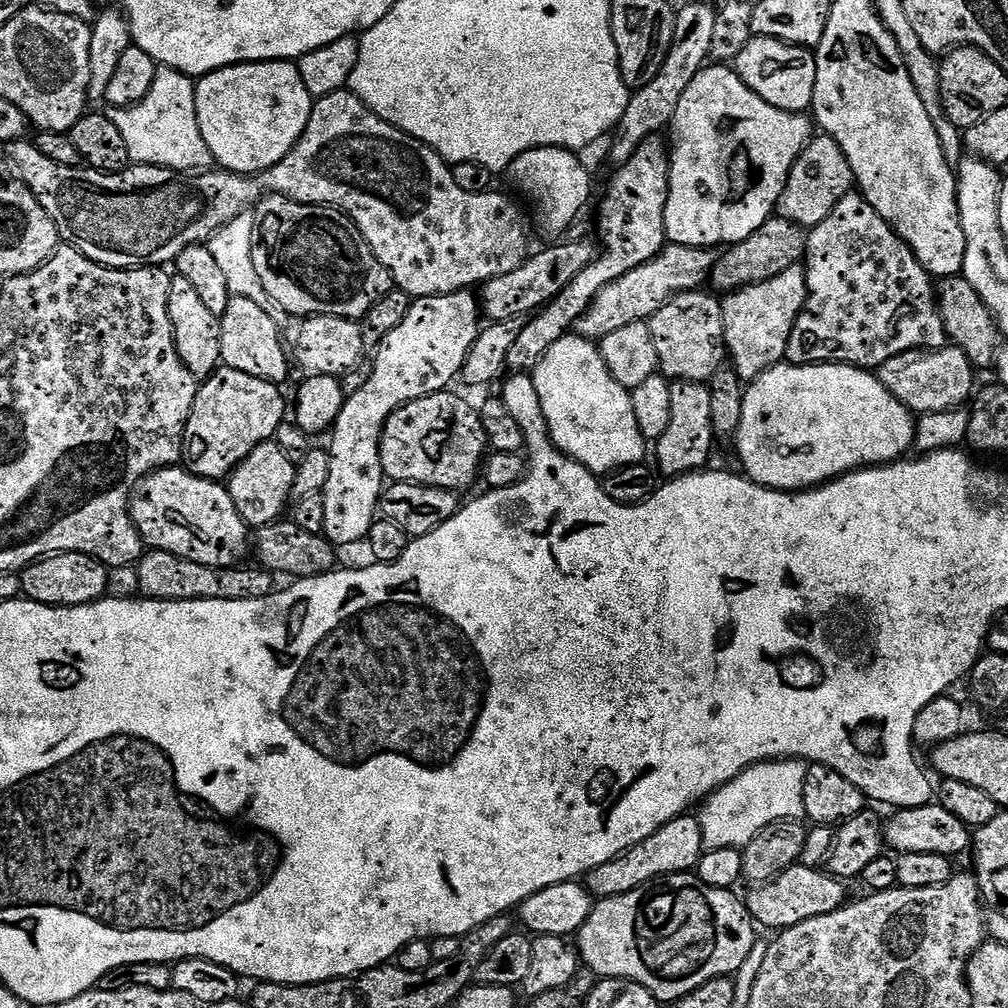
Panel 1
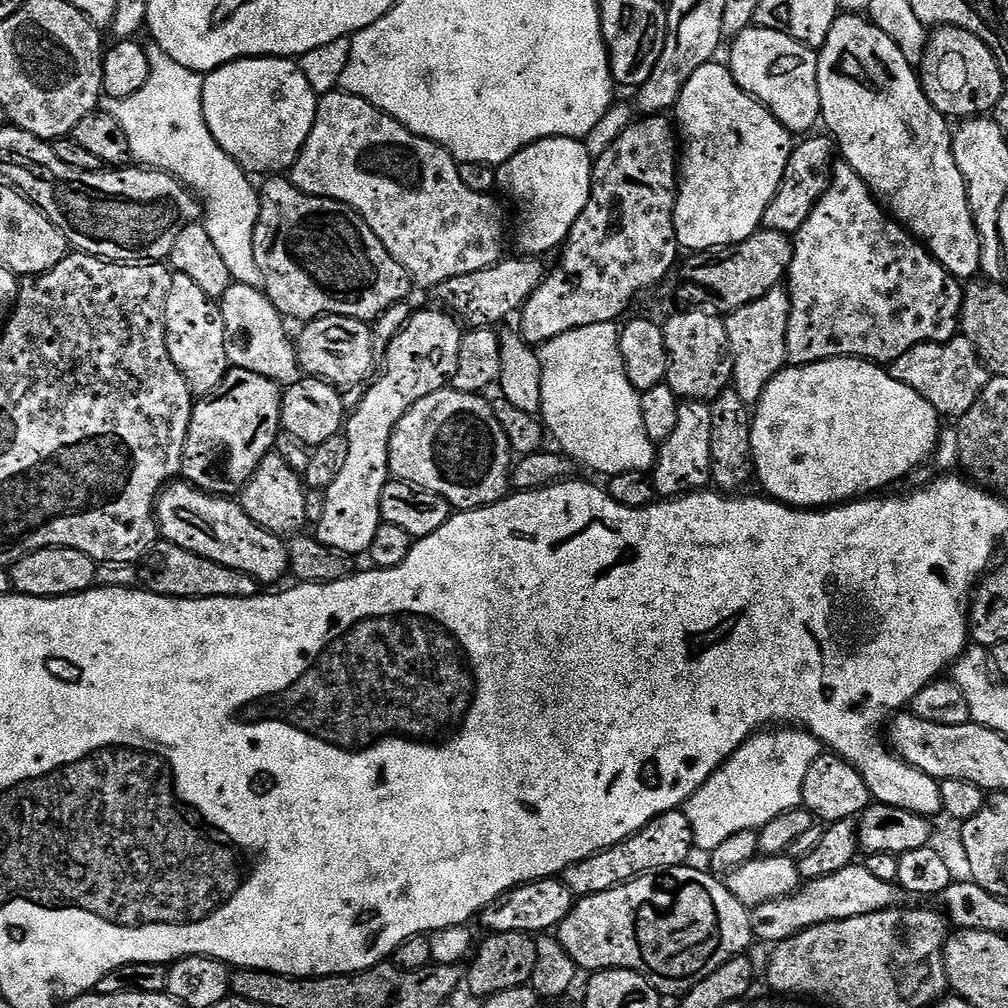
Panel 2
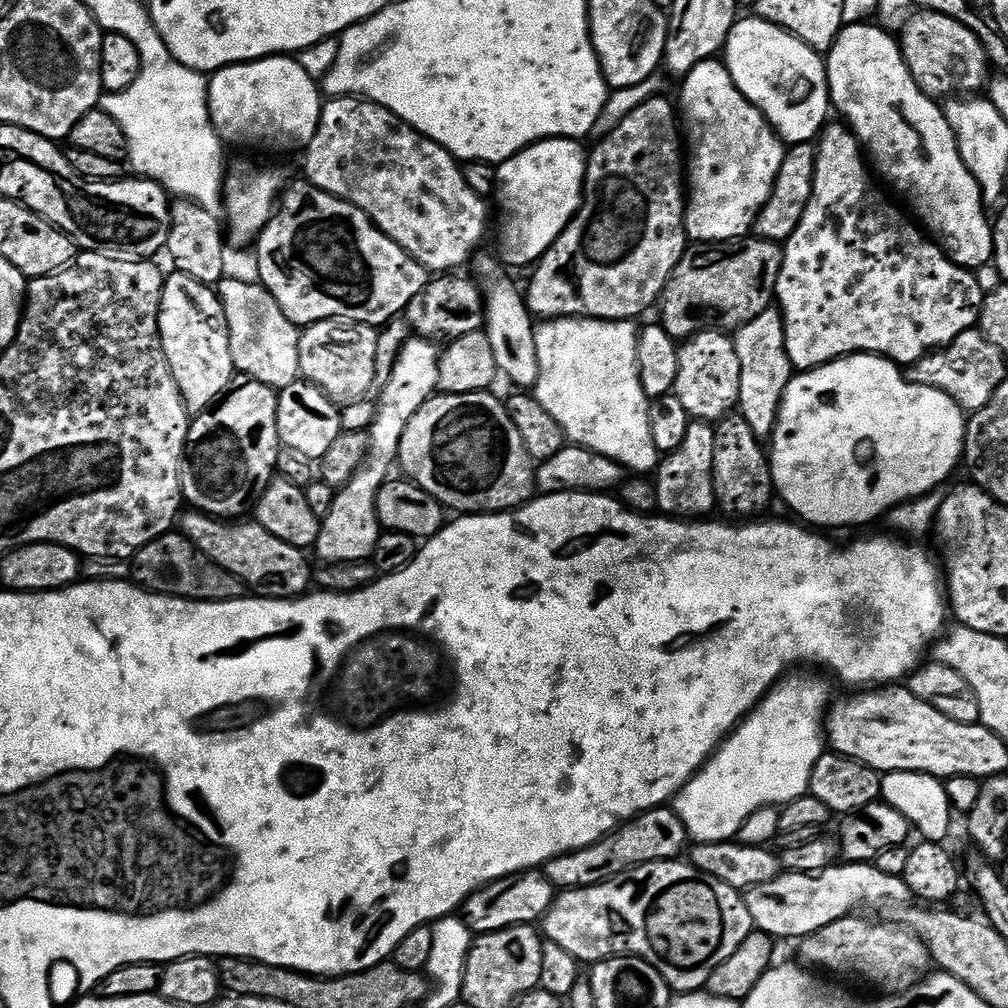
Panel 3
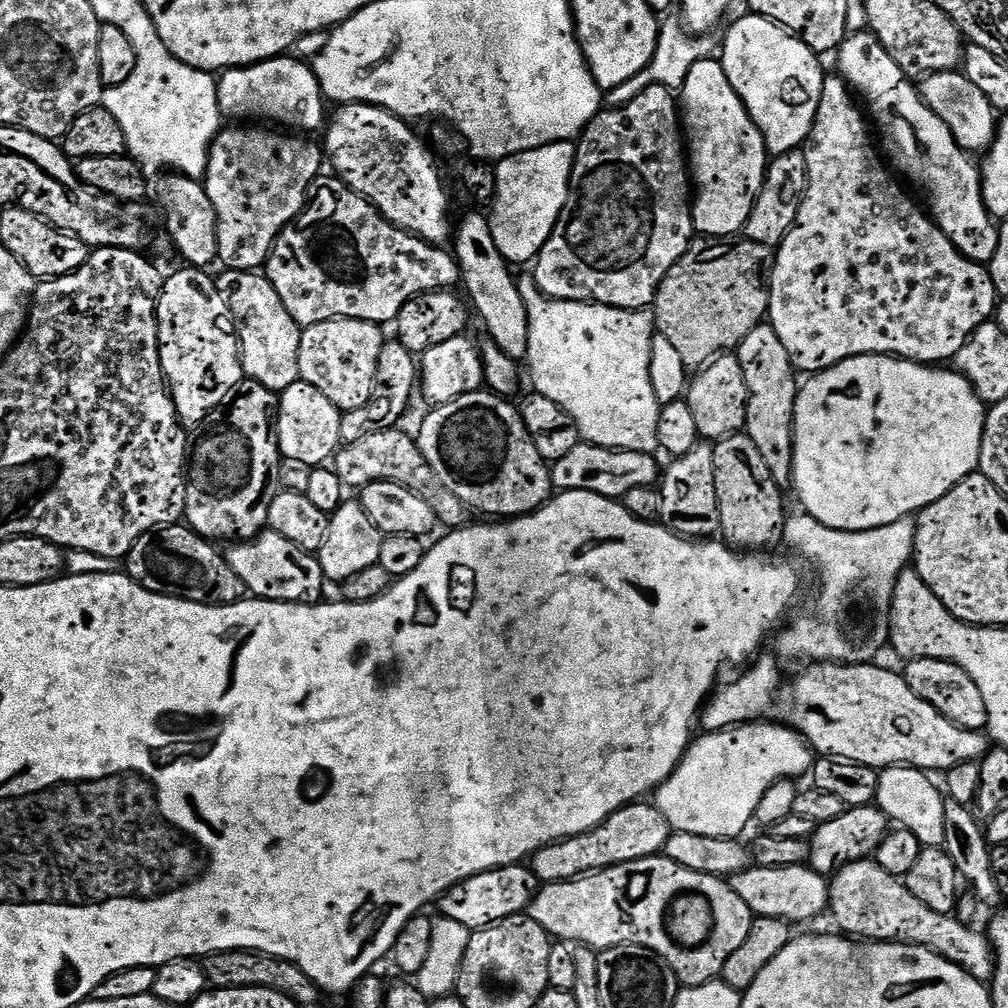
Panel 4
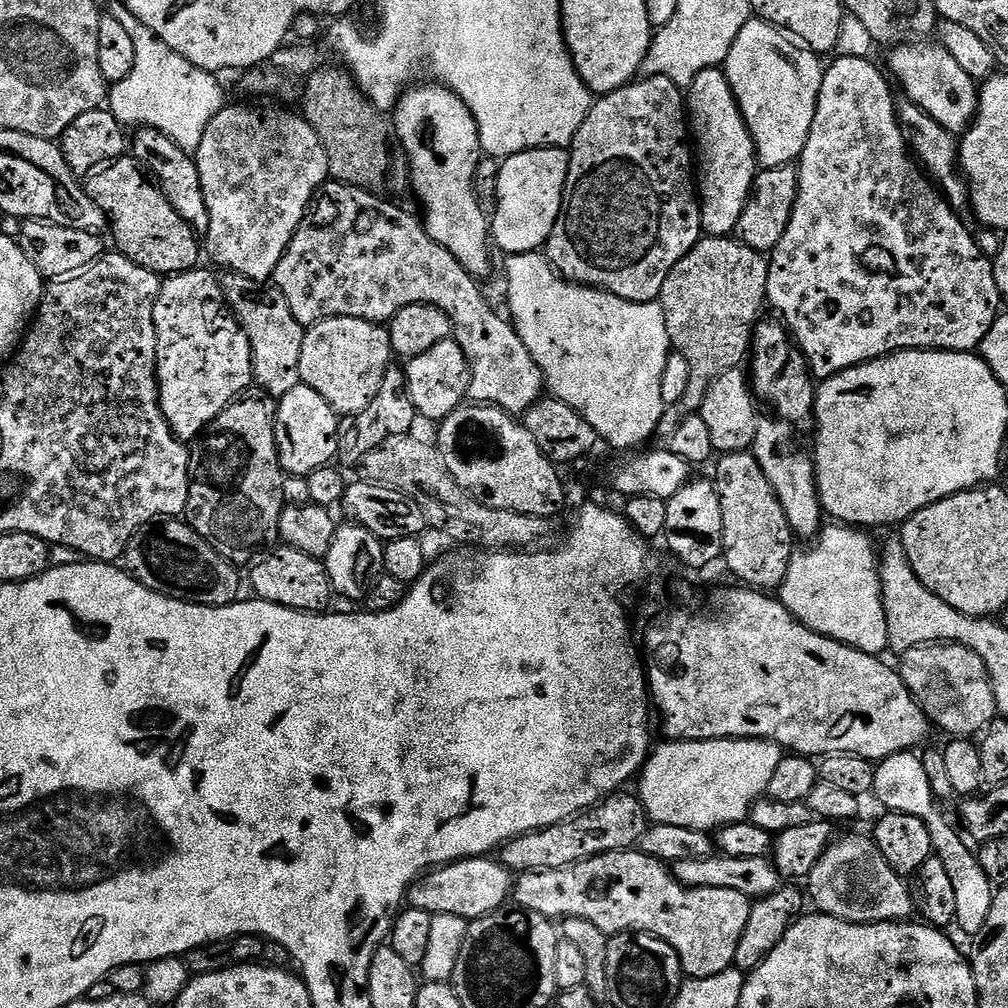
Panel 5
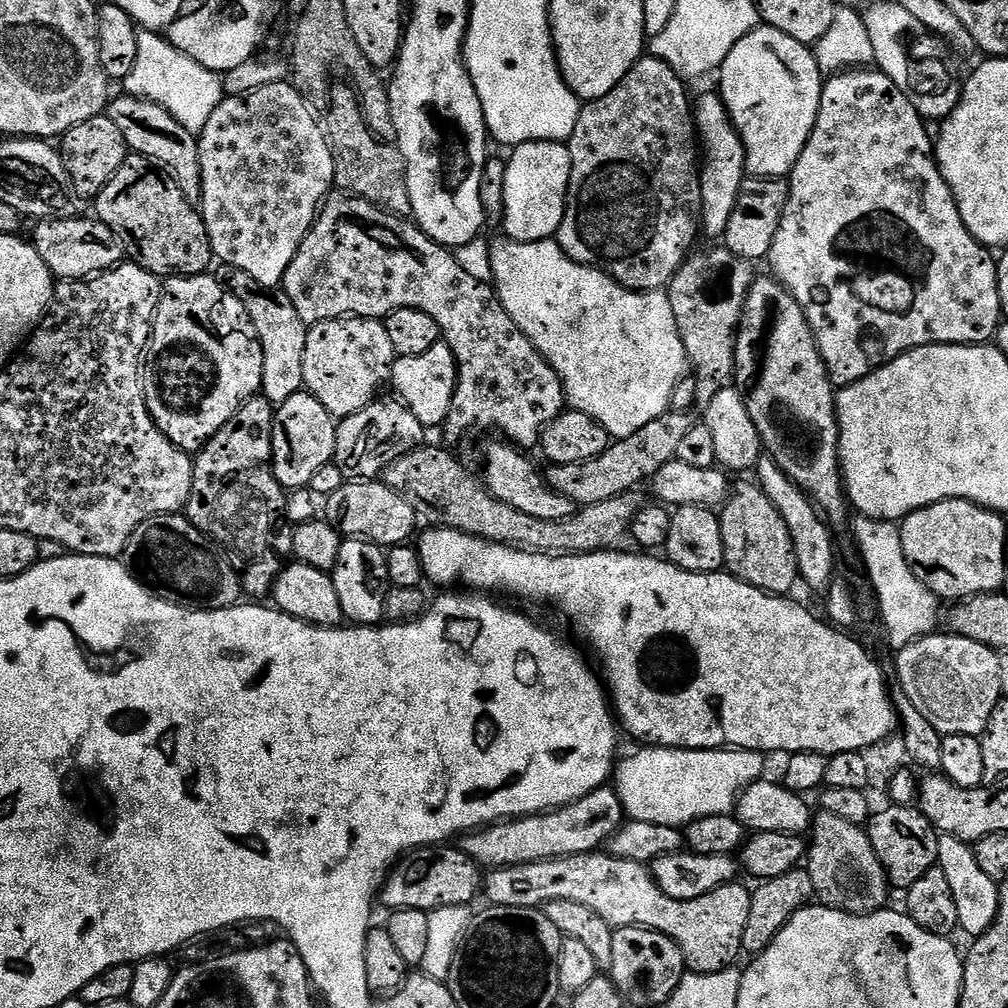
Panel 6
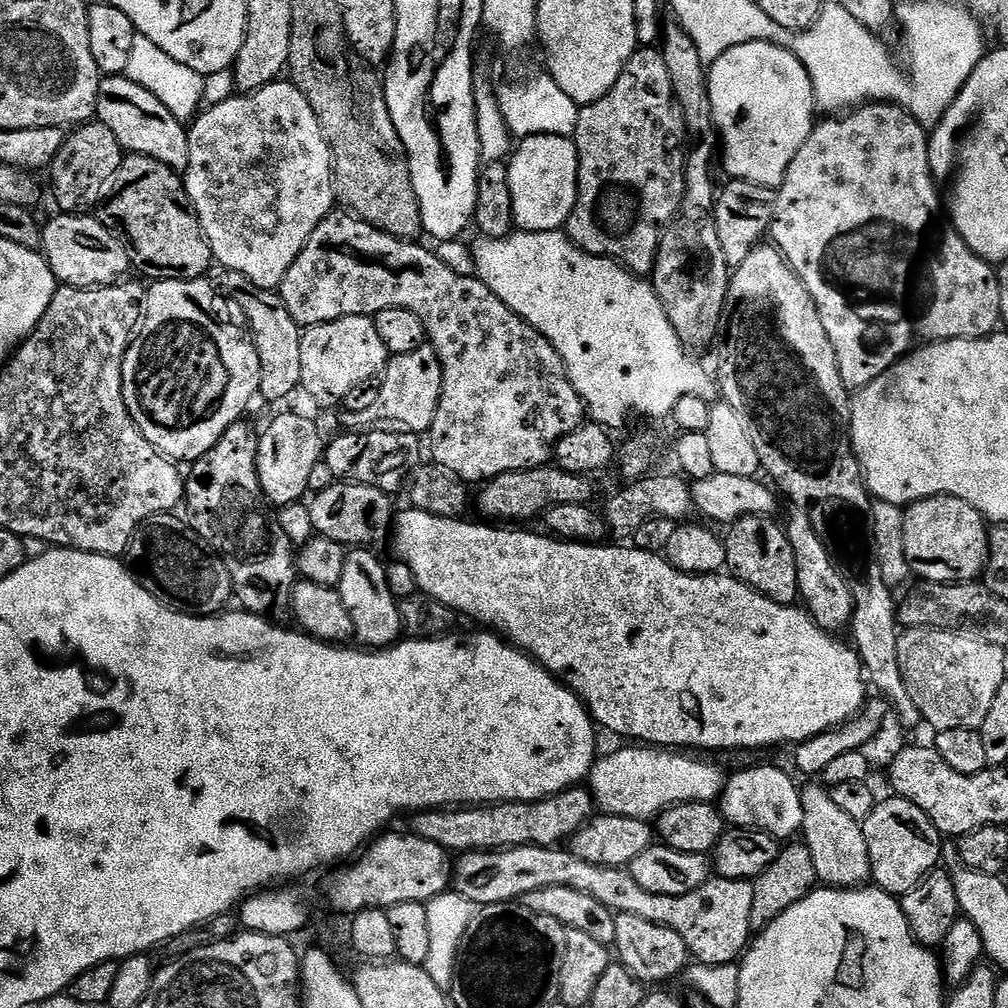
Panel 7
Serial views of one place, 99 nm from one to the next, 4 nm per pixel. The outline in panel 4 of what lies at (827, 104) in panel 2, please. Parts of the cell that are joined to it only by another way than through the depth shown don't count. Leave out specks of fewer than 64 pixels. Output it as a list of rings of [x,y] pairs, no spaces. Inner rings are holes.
[[[871,31],[851,33],[840,45],[839,56],[839,75],[857,93],[860,91],[864,95],[863,103],[866,108],[868,103],[871,119],[874,124],[876,119],[885,142],[896,151],[891,163],[896,163],[904,171],[903,179],[909,185],[917,184],[928,195],[927,207],[936,225],[966,258],[985,266],[991,265],[994,250],[998,250],[1000,230],[984,204],[982,172],[977,161],[975,164],[972,161],[975,159],[958,146],[954,134],[950,134],[950,126],[926,106],[917,85],[904,80],[908,79],[904,69],[890,58],[882,42],[878,42]]]

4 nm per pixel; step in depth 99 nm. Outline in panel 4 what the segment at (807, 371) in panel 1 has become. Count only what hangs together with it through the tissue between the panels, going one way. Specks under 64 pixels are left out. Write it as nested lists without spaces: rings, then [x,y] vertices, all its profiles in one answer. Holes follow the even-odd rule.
[[[855,356],[844,360],[838,366],[828,368],[824,372],[809,375],[808,380],[799,385],[794,406],[794,438],[792,439],[792,483],[796,488],[796,496],[807,515],[818,518],[822,526],[830,526],[834,530],[857,532],[858,530],[874,530],[878,526],[890,526],[890,522],[898,522],[907,516],[915,517],[926,506],[938,502],[962,478],[972,475],[979,469],[979,451],[982,450],[983,426],[986,404],[972,388],[970,381],[963,373],[949,370],[944,366],[917,364],[915,360],[902,360],[895,356]]]

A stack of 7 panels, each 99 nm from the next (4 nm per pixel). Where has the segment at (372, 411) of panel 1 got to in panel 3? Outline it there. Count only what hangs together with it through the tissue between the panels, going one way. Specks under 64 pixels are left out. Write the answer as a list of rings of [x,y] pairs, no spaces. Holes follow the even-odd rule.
[[[410,338],[396,356],[390,378],[379,389],[376,400],[376,416],[366,432],[366,451],[358,470],[336,492],[330,510],[320,521],[320,533],[314,545],[314,552],[321,556],[324,564],[341,564],[371,560],[374,542],[378,542],[380,519],[376,513],[378,490],[390,479],[388,472],[397,463],[400,454],[400,439],[414,414],[431,400],[437,391],[437,364],[441,349],[433,341]]]

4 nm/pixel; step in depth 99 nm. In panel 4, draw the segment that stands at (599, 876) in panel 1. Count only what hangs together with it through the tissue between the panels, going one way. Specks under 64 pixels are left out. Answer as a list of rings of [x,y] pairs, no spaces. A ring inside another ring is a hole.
[[[655,803],[627,804],[588,832],[542,846],[537,852],[532,853],[530,867],[537,881],[546,884],[573,880],[590,872],[598,872],[601,868],[618,866],[622,862],[659,856],[672,833],[671,826],[666,822],[664,815],[656,809]]]

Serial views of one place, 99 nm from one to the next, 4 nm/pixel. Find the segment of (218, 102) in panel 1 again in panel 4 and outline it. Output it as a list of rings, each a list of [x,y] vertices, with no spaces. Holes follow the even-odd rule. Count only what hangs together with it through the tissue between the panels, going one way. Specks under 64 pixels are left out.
[[[287,55],[262,60],[259,64],[249,64],[243,68],[227,69],[219,77],[216,93],[221,117],[228,119],[229,116],[232,122],[271,122],[288,130],[312,134],[308,132],[314,131],[320,123],[321,127],[326,120],[326,101],[318,86],[318,78],[305,61]]]

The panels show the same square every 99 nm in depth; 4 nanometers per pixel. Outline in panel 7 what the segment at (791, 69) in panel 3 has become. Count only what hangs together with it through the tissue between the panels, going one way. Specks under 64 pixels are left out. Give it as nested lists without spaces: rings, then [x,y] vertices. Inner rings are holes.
[[[755,40],[742,46],[726,50],[718,59],[711,61],[706,79],[712,97],[712,118],[718,125],[718,136],[724,139],[728,149],[728,163],[724,168],[733,180],[745,180],[763,188],[779,189],[786,170],[798,154],[798,150],[812,133],[816,90],[814,82],[802,61],[792,53],[791,47],[771,44],[765,40]]]

